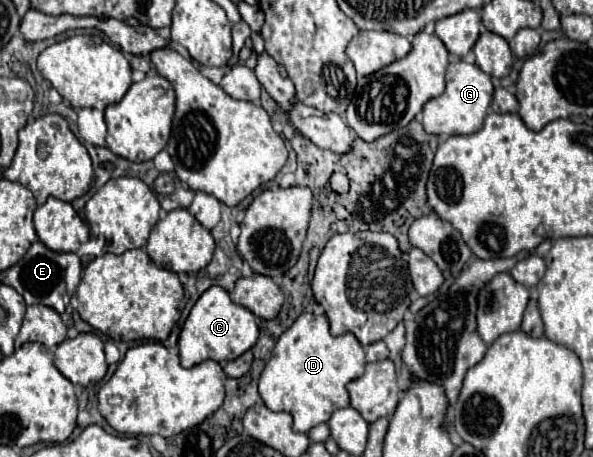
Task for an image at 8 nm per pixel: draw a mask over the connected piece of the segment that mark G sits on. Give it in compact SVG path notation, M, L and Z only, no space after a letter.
M454 60L448 64L448 70L446 70L444 94L426 102L422 110L422 126L428 134L436 134L436 136L456 136L456 134L478 132L484 124L484 118L490 112L492 96L494 96L494 84L486 72L482 72L476 64Z

